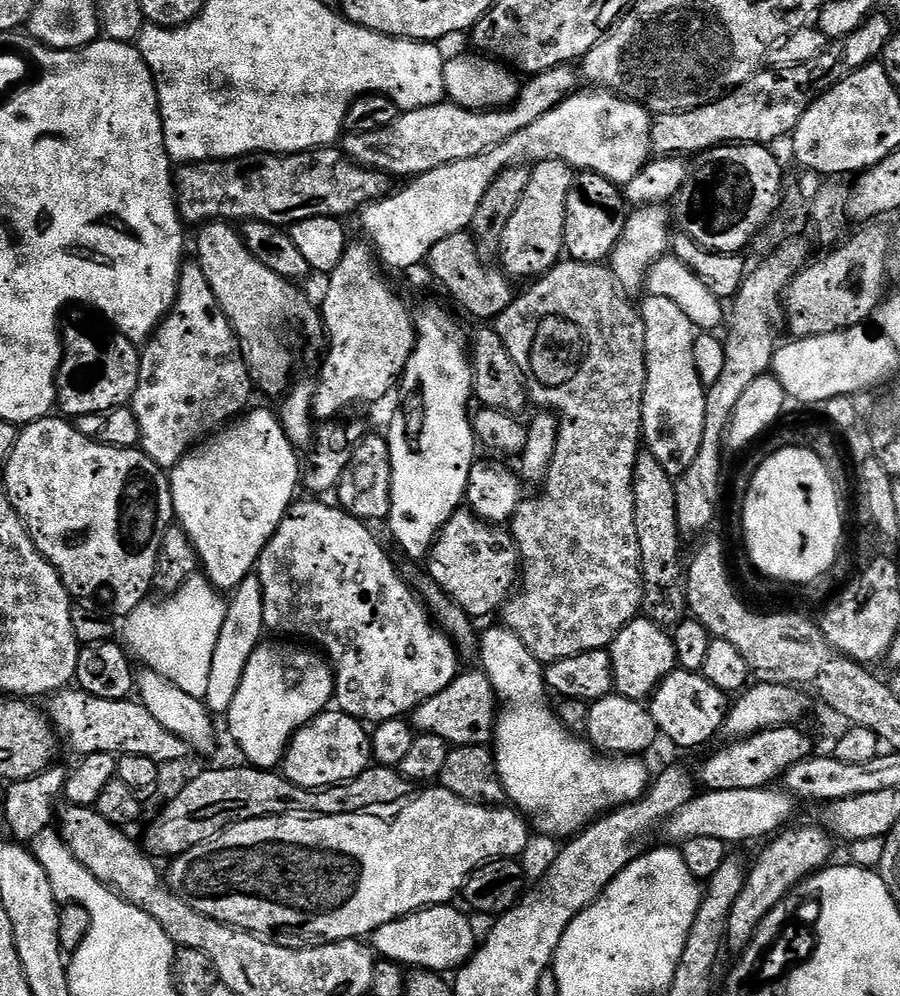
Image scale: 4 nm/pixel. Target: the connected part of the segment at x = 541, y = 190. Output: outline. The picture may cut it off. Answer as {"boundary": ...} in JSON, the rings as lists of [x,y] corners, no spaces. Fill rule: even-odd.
{"boundary":[[[538,160],[531,165],[526,194],[522,194],[518,210],[506,222],[506,230],[502,230],[498,264],[505,276],[516,282],[532,282],[560,263],[565,255],[566,198],[573,179],[574,170],[565,160]]]}

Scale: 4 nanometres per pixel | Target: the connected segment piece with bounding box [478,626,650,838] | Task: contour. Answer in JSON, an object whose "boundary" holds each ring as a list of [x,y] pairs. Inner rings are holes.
{"boundary":[[[497,626],[485,636],[483,633],[478,640],[479,656],[479,667],[490,678],[502,705],[494,733],[494,755],[505,797],[521,813],[537,816],[536,824],[542,831],[563,838],[579,834],[601,814],[634,802],[648,791],[650,775],[643,759],[609,758],[562,726],[553,705],[544,701],[544,668],[509,628]]]}

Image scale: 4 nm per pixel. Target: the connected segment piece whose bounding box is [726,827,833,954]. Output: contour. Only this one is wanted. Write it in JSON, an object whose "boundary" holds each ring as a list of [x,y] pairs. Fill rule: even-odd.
{"boundary":[[[823,827],[820,828],[800,828],[797,832],[784,830],[763,845],[764,853],[757,858],[752,873],[747,873],[742,894],[738,894],[728,919],[726,944],[729,949],[733,948],[733,953],[739,954],[747,948],[757,926],[766,918],[766,914],[770,914],[770,910],[774,910],[776,904],[783,901],[795,884],[805,883],[809,876],[831,861],[828,859],[832,856],[833,837]]]}

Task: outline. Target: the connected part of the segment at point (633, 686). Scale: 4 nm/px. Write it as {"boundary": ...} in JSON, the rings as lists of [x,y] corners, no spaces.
{"boundary":[[[631,620],[608,645],[608,657],[612,663],[615,695],[641,702],[647,701],[669,674],[677,671],[676,651],[671,635],[654,620]]]}

